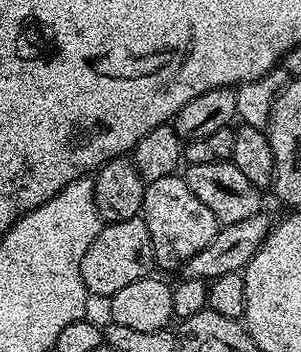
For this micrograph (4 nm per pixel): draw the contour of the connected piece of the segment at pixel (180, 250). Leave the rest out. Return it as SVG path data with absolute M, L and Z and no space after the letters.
M174 175L155 179L145 186L145 198L140 216L147 223L147 231L151 231L151 247L156 268L180 270L195 255L195 251L203 251L211 239L215 239L219 222L211 215L209 208L203 204L187 187L184 176Z

